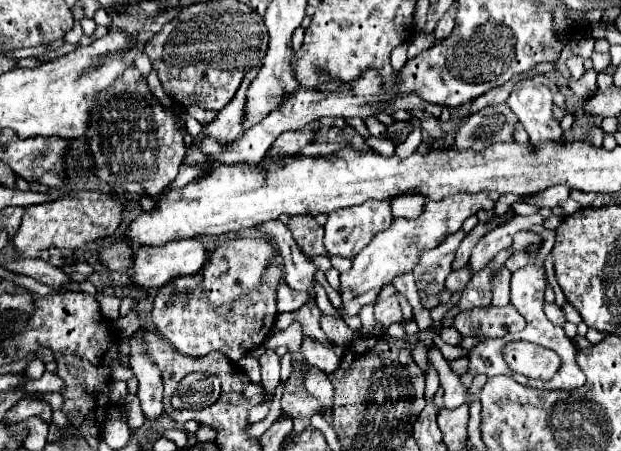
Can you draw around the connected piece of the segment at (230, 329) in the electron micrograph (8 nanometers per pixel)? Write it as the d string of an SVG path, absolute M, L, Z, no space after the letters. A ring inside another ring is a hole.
M269 265L259 289L239 299L237 303L233 301L223 307L213 307L211 303L205 301L199 287L199 281L201 281L199 275L195 275L195 283L193 283L193 277L173 279L167 285L163 285L155 295L153 323L157 331L167 341L171 341L171 345L183 355L203 357L211 351L221 351L231 361L237 363L241 355L249 353L255 345L261 345L269 337L277 319L275 289L281 279L283 279L281 269L277 269L275 265Z

